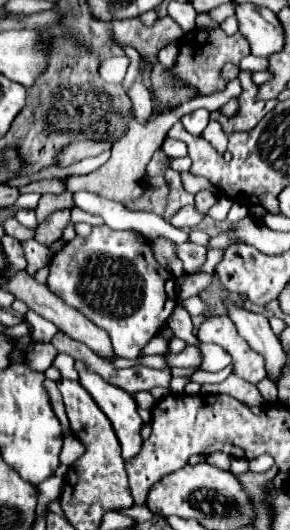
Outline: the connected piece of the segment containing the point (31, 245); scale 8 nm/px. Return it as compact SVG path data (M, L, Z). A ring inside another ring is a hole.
M35 238L21 242L21 246L23 246L23 254L25 254L25 258L27 258L27 268L25 268L25 270L27 270L29 276L35 276L35 272L37 272L41 266L45 266L45 264L51 262L51 252L49 252L49 248L43 246L43 244L39 244Z

